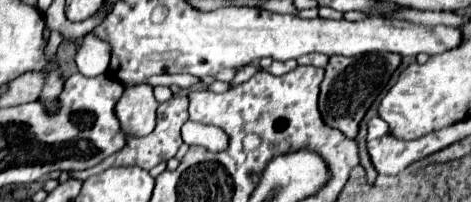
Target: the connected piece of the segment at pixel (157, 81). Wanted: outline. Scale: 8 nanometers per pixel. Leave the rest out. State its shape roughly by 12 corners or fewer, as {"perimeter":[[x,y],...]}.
{"perimeter":[[190,74],[152,76],[145,84],[189,88],[200,82]]}

